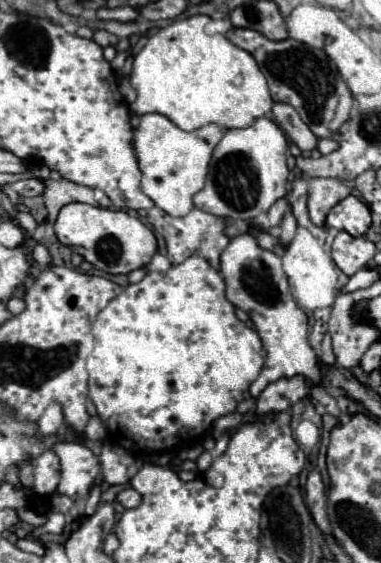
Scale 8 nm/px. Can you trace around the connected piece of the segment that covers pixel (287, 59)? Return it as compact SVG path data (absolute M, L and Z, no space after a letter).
M231 28L227 32L227 38L235 46L247 50L257 60L261 72L267 78L273 100L291 104L317 138L329 138L337 132L335 126L331 124L337 114L341 98L347 96L347 102L349 102L349 88L339 76L337 66L329 60L329 56L323 50L311 48L291 38L275 42L275 40L265 38L261 32L249 30L249 28Z

